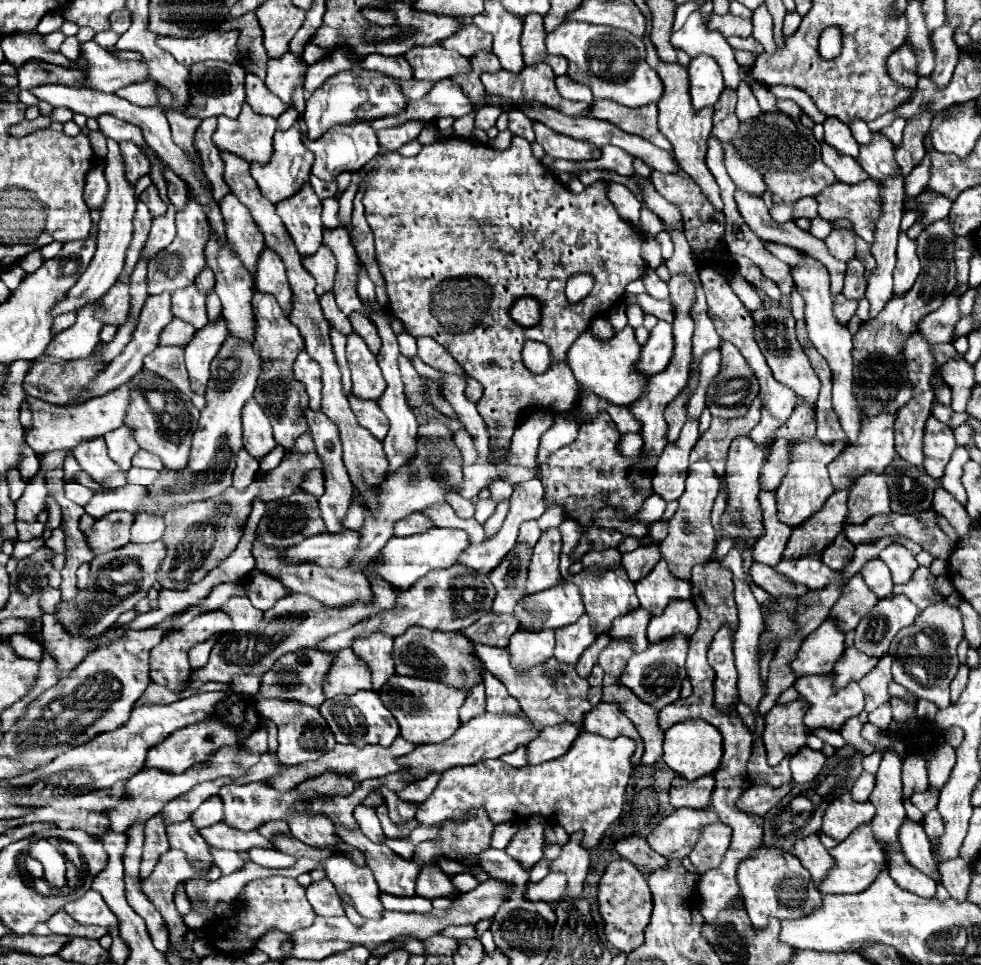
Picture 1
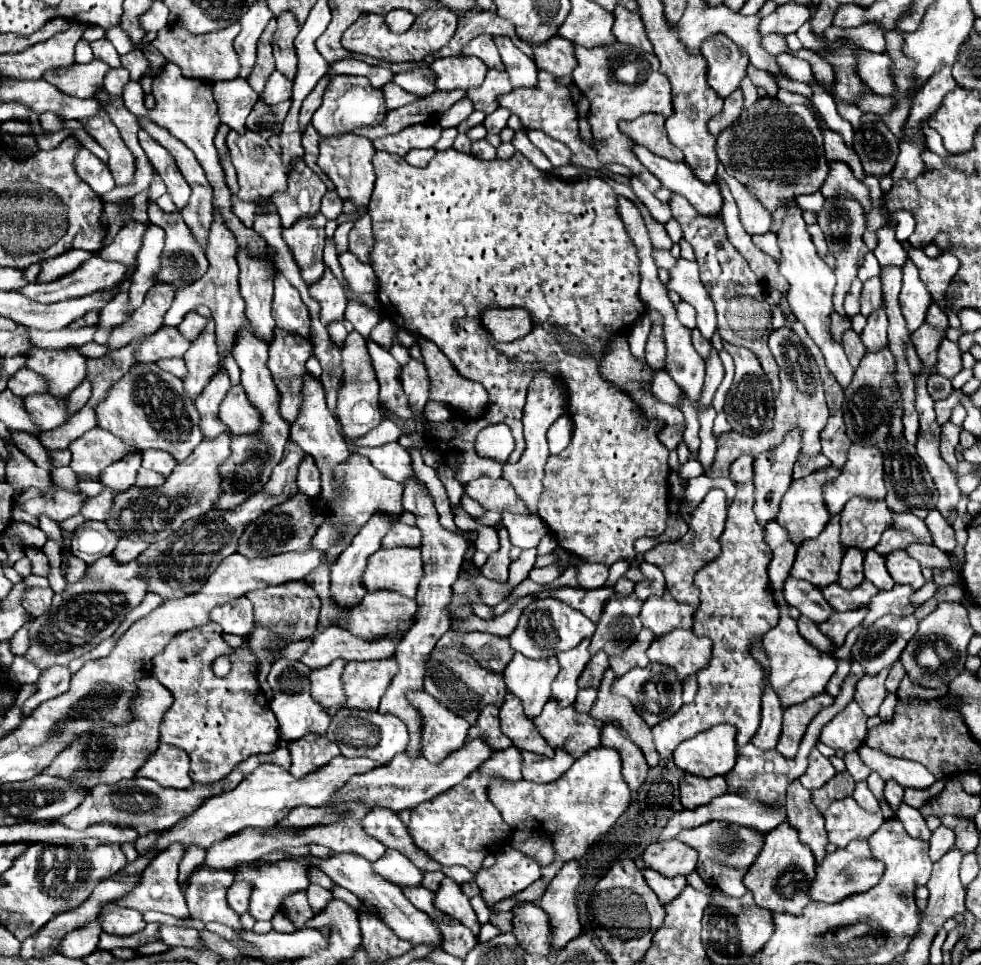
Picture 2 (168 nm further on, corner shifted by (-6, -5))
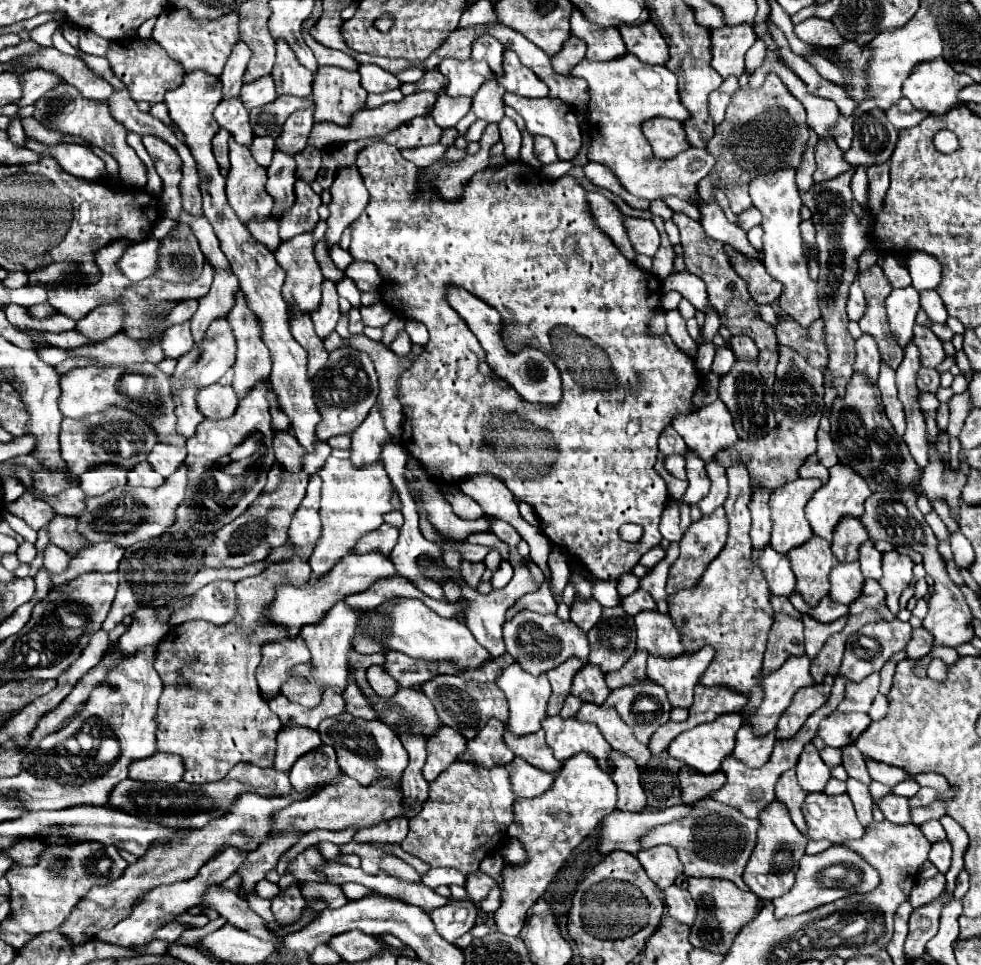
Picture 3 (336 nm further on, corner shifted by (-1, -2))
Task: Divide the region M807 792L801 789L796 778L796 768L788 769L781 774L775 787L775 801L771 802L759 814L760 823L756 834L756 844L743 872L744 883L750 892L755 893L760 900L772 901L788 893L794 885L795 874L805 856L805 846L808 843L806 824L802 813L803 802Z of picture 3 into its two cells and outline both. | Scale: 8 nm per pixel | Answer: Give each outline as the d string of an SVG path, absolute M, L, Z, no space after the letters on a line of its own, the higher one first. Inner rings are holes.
M796 768L788 769L777 780L775 787L776 799L785 805L793 823L804 834L806 834L806 824L802 808L807 795L807 792L803 791L800 785L798 785Z
M776 798L761 811L758 820L760 826L757 829L755 848L742 877L750 892L755 893L760 900L772 901L776 897L784 896L794 885L800 861L806 855L808 838L797 829L785 805Z

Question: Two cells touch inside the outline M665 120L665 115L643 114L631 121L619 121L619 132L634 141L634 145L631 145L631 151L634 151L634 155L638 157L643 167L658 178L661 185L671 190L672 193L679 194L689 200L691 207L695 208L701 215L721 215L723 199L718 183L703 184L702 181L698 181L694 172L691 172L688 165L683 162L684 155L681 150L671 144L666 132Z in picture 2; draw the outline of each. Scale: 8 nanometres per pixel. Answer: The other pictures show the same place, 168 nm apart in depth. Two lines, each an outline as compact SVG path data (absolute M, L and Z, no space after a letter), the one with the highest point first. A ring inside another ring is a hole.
M643 114L631 121L619 121L619 132L631 138L635 144L645 146L657 156L683 162L683 153L674 144L671 144L667 136L665 120L665 115Z
M641 144L631 145L631 151L634 151L643 167L658 178L661 185L689 200L691 207L698 213L707 216L721 215L723 199L717 182L703 184L685 162L657 156Z

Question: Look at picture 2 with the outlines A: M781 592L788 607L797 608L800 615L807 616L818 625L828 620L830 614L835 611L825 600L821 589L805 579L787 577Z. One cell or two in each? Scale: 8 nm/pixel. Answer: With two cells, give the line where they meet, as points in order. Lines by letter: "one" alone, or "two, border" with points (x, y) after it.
A: one

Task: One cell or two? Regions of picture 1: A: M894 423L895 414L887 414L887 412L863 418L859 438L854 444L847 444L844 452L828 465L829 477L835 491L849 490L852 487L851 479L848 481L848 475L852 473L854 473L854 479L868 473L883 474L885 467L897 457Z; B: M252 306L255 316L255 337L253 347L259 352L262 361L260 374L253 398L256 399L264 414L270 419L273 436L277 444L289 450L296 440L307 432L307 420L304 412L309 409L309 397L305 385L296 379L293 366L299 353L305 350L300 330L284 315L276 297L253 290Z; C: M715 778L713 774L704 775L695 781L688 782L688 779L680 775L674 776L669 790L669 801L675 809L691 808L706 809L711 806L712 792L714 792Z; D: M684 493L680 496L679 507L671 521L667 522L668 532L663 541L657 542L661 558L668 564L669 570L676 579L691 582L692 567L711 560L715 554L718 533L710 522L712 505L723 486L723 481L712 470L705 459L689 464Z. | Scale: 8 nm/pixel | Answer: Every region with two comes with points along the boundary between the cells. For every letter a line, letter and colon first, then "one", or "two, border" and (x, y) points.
A: one
B: one
C: one
D: one

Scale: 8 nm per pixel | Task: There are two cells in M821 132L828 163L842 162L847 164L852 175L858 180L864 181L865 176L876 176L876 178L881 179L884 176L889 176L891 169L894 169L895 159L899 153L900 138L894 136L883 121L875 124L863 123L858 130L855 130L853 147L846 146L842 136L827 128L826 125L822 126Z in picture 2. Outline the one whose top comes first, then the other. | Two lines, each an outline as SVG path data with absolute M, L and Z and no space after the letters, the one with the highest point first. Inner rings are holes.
M883 121L863 123L855 130L853 150L859 156L864 174L878 179L889 176L899 153L899 141Z
M826 125L822 126L821 132L828 163L842 162L847 164L850 167L850 171L852 171L852 175L858 180L864 181L867 174L864 174L862 163L860 163L859 156L853 150L853 147L846 146L842 136L827 128Z

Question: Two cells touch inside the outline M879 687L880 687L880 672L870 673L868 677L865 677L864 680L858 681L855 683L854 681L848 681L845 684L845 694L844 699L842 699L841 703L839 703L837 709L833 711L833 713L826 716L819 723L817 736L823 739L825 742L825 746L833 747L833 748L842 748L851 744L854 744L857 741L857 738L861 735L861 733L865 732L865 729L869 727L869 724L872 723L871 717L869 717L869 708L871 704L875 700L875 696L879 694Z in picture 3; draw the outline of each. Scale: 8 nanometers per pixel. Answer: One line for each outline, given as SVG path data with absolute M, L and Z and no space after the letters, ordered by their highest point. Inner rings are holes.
M880 672L870 673L868 677L865 677L864 680L858 681L857 683L855 683L854 681L848 681L847 684L845 684L844 699L842 699L841 703L839 703L836 711L839 711L840 713L868 713L871 704L876 698L875 696L880 692L879 687Z
M835 710L819 723L817 736L823 739L825 746L842 748L854 744L871 723L868 713Z

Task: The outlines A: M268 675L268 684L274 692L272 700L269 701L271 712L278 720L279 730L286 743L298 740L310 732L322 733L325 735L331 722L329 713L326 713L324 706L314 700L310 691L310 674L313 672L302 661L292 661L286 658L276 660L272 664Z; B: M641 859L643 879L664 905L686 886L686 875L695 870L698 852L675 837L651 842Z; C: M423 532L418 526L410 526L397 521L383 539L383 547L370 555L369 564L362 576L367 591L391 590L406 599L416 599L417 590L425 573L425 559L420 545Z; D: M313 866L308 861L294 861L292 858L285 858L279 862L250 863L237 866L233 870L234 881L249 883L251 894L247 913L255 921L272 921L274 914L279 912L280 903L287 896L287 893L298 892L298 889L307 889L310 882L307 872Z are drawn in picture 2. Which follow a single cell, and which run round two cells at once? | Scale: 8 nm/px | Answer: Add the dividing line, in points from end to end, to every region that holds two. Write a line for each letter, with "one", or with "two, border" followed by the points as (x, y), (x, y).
A: one
B: two, border (642, 863), (647, 863), (667, 876), (675, 876), (680, 873), (685, 877)
C: two, border (383, 547), (397, 545), (418, 547)
D: one

